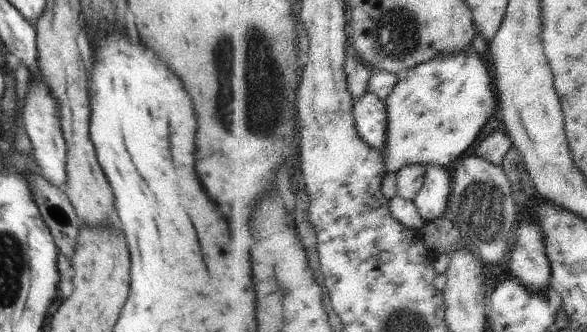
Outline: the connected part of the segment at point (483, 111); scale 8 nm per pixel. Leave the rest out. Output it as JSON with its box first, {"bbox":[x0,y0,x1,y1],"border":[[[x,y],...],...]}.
{"bbox":[385,49,497,174],"border":[[[474,49],[467,53],[441,56],[436,60],[420,65],[411,72],[402,75],[402,80],[389,96],[389,127],[388,145],[385,155],[389,173],[398,174],[402,169],[415,164],[443,166],[444,168],[457,163],[457,159],[467,153],[487,125],[487,121],[497,113],[497,85],[491,77],[491,71],[483,56]]]}

